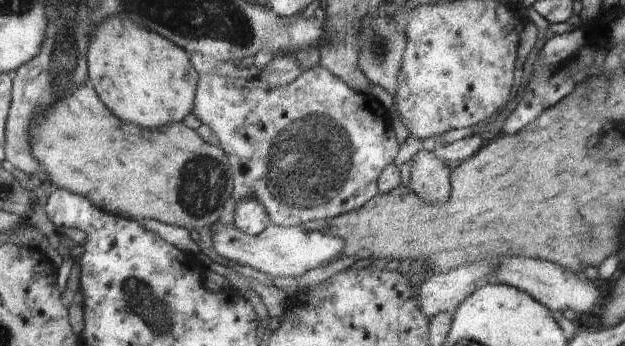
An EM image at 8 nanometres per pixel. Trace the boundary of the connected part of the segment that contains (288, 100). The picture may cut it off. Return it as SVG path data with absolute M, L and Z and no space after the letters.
M320 64L305 70L292 83L275 87L258 76L248 80L202 73L193 114L216 133L218 145L230 159L236 205L241 198L256 197L276 226L300 227L310 220L327 221L368 203L380 194L379 177L400 148L380 102L368 92L356 92Z

